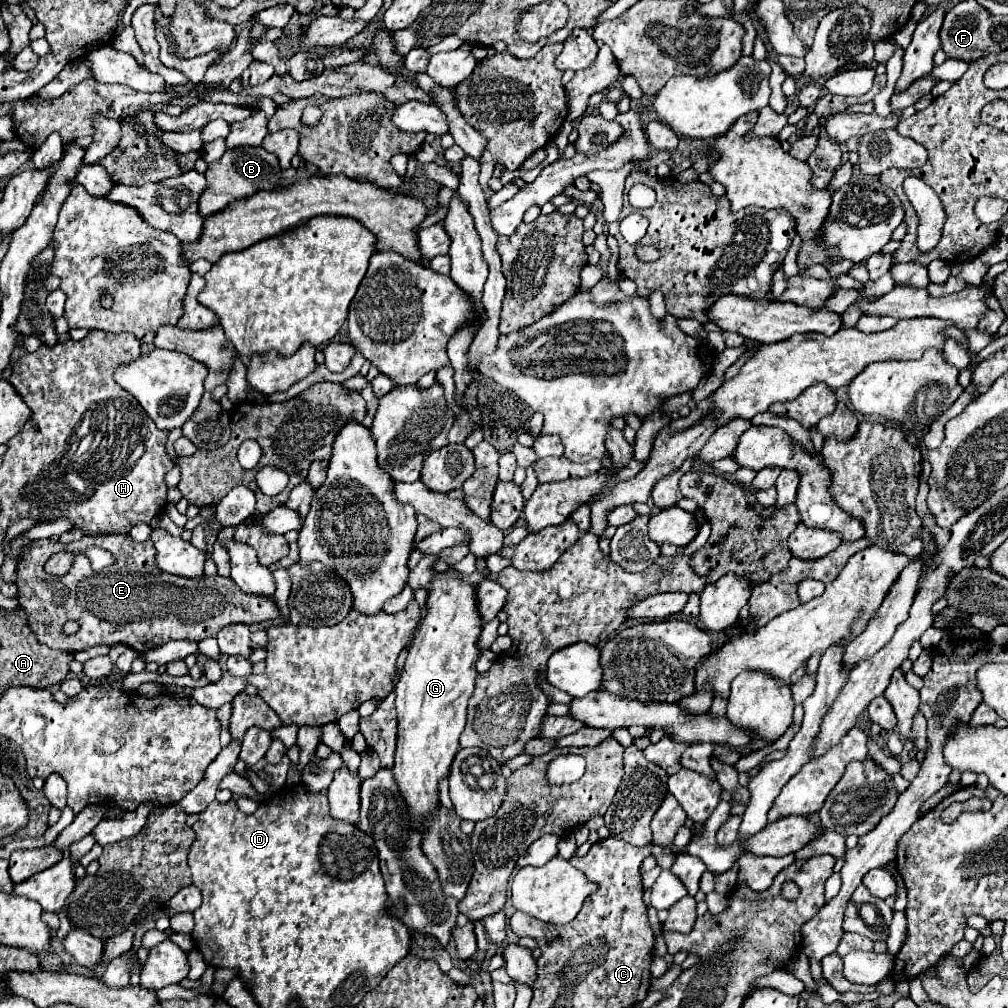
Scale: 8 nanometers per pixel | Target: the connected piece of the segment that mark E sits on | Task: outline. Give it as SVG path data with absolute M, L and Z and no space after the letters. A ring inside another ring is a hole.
M130 535L82 537L80 541L74 541L74 543L68 543L68 545L64 545L64 543L52 543L50 539L38 539L38 541L32 541L32 543L26 545L24 551L20 553L20 561L18 561L18 569L16 569L16 587L18 587L18 601L20 601L20 605L26 609L30 627L32 627L34 633L38 635L40 643L44 643L44 645L48 645L48 647L54 647L54 649L68 651L68 653L84 651L84 649L94 647L94 645L116 645L116 643L124 643L124 645L134 647L138 653L146 653L146 651L150 651L150 649L154 649L154 647L160 647L160 645L164 645L164 643L168 643L168 641L174 641L174 639L202 641L202 639L206 639L206 637L216 637L216 633L218 633L222 627L232 625L232 623L246 623L246 625L252 625L252 623L262 623L262 621L270 621L270 619L276 619L276 617L278 617L278 609L276 609L272 597L256 597L256 595L240 593L238 585L236 585L232 579L224 579L224 577L220 577L220 575L216 575L216 577L206 577L206 575L202 575L202 577L192 577L192 579L190 579L190 577L176 577L176 575L168 575L168 573L160 571L160 569L156 567L156 563L154 563L154 545L152 545L150 541L138 543L138 541L134 541ZM92 545L98 545L98 547L102 547L102 549L108 549L108 551L116 557L116 563L112 563L110 567L104 567L104 569L98 571L98 573L92 571L90 559L88 559L88 555L84 553L84 549L88 549L88 547L92 547ZM60 551L72 551L72 553L76 553L70 571L68 571L66 575L52 575L52 573L46 573L46 569L44 569L46 561L48 561L54 553L60 553ZM68 621L78 621L78 625L80 625L80 629L78 629L74 635L64 635L64 625L66 625Z

